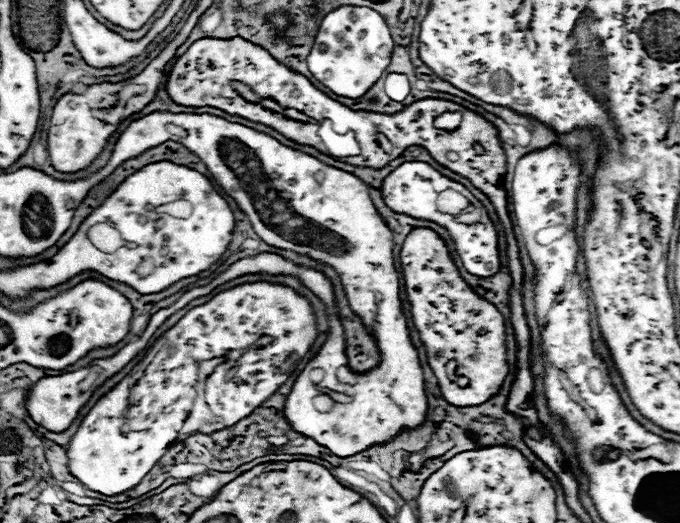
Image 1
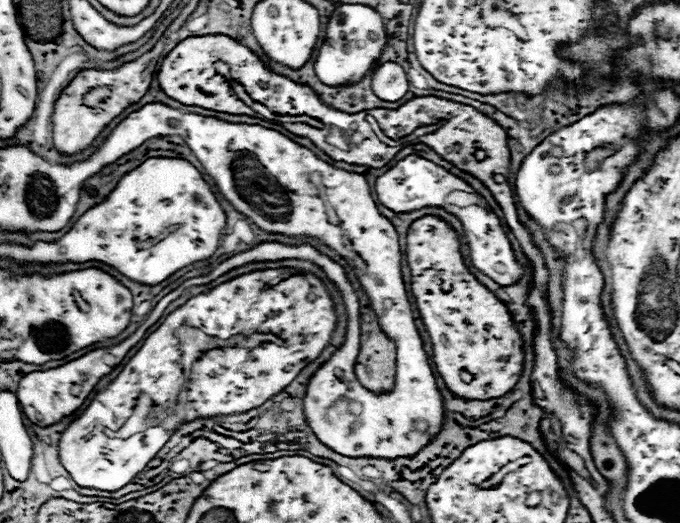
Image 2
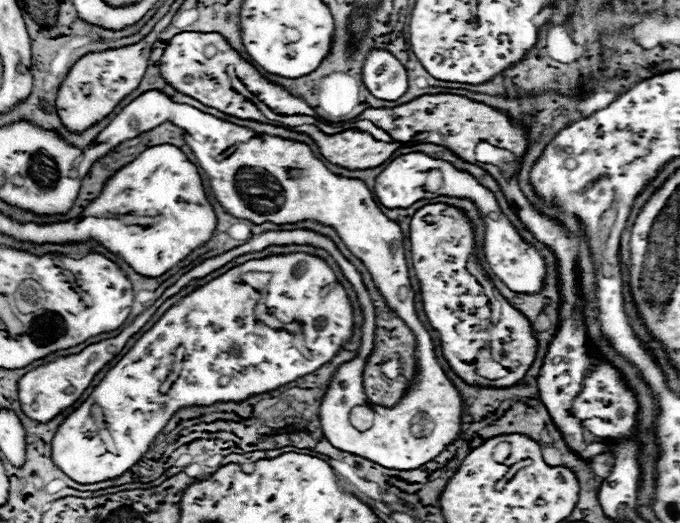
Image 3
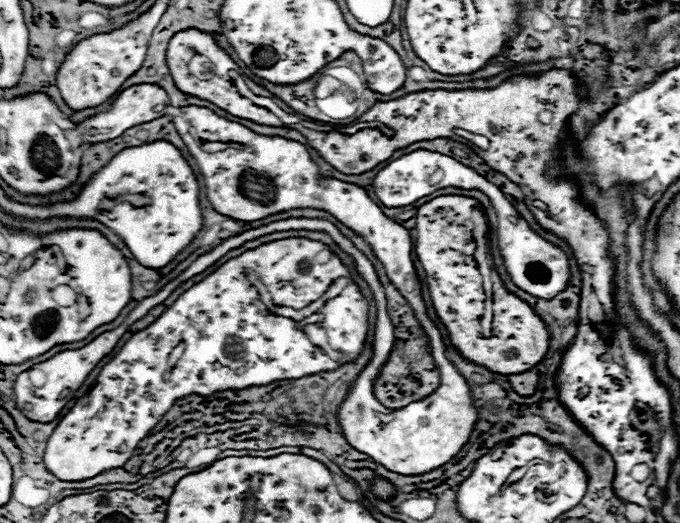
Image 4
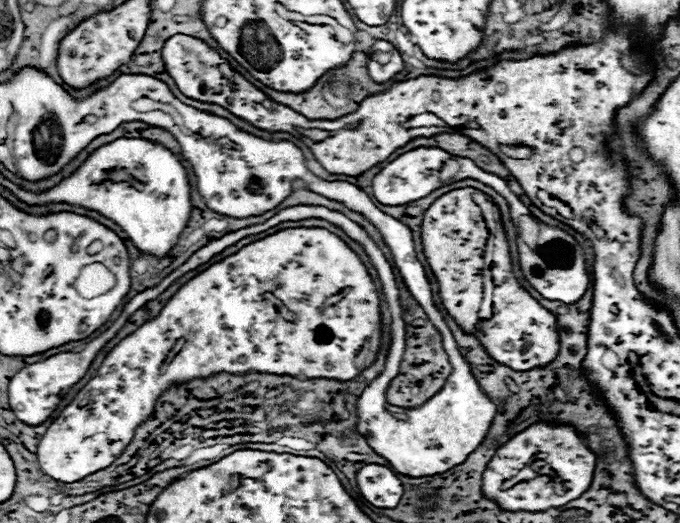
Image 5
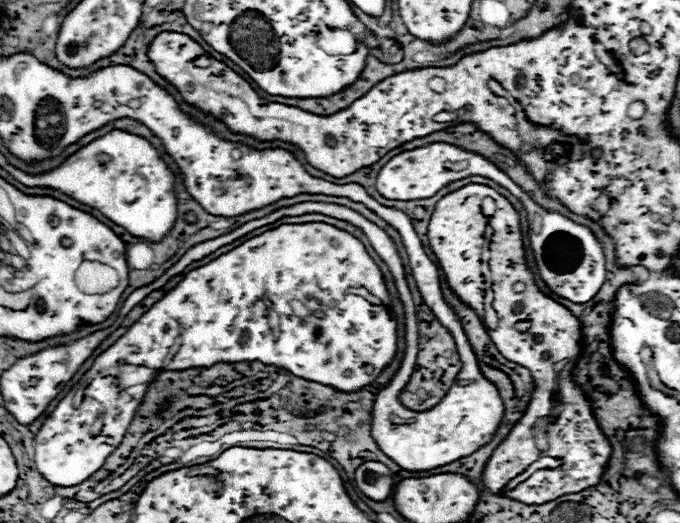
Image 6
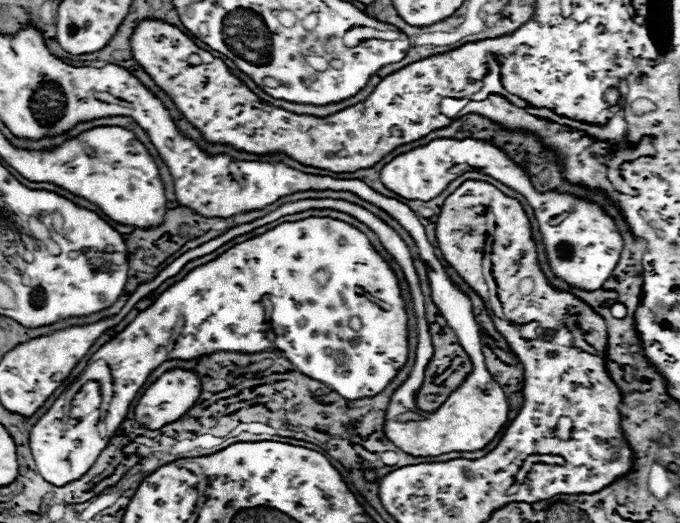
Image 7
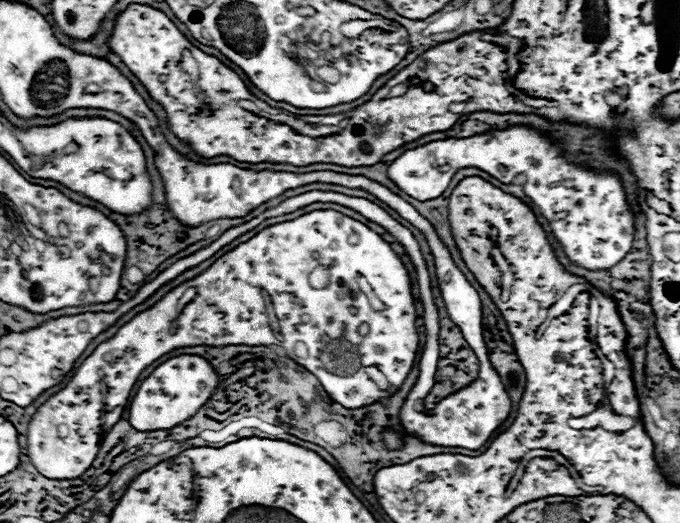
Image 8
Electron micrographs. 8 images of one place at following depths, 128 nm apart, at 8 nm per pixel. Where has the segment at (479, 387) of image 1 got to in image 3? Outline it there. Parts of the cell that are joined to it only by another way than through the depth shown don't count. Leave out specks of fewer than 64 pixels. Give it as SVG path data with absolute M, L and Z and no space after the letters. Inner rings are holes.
M445 203L428 204L420 208L410 222L412 266L420 282L426 318L440 334L442 356L448 360L448 364L452 362L450 368L466 384L484 388L508 388L518 384L532 366L538 342L526 316L522 316L508 300L504 300L486 276L476 251L472 252L476 245L474 237L473 225L461 209L446 206ZM466 264L470 274L466 272ZM480 348L483 349L480 351ZM490 352L496 361L492 360ZM474 358L477 374L472 366Z

